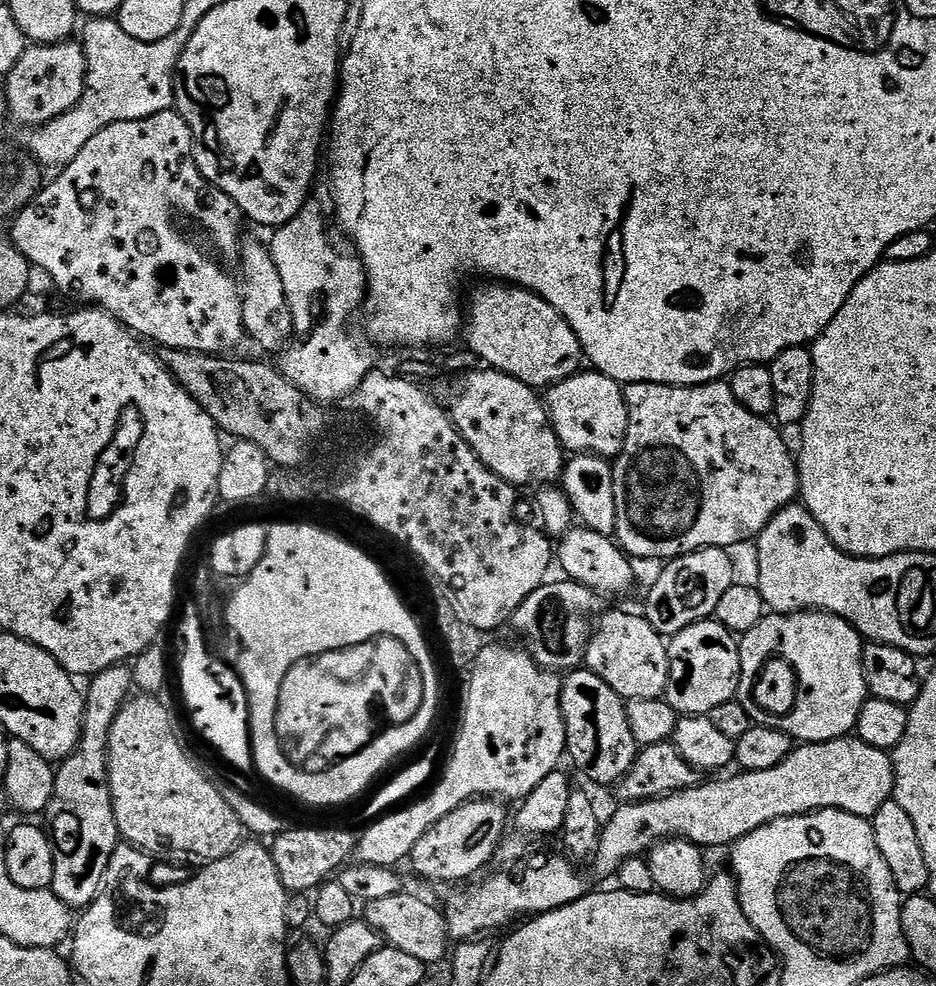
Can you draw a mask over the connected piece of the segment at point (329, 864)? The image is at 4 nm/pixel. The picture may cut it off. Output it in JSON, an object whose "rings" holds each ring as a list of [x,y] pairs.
{"rings":[[[296,828],[293,832],[281,831],[271,841],[270,851],[274,866],[278,868],[278,878],[282,878],[282,886],[292,894],[308,894],[319,888],[353,859],[357,839],[355,831],[343,832],[340,828]]]}

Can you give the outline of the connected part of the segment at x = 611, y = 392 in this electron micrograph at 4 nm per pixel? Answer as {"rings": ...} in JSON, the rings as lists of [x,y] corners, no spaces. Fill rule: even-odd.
{"rings":[[[581,370],[575,376],[566,378],[547,389],[546,407],[565,453],[587,454],[605,458],[615,458],[620,455],[626,442],[628,407],[624,401],[624,388],[618,381],[610,379],[609,376],[603,376],[595,370]]]}

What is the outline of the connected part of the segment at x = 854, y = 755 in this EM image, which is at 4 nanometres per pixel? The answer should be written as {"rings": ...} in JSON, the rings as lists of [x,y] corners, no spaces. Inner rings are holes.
{"rings":[[[849,734],[843,736],[840,740],[831,740],[825,744],[805,744],[801,743],[799,746],[793,747],[792,752],[782,762],[778,762],[778,766],[770,766],[770,770],[762,770],[761,772],[745,772],[741,771],[740,776],[732,776],[729,780],[716,780],[720,778],[712,778],[707,782],[701,782],[694,788],[683,788],[680,792],[672,792],[669,796],[660,796],[657,800],[643,800],[641,804],[629,804],[627,802],[621,803],[620,809],[613,814],[612,817],[607,817],[606,823],[603,825],[600,834],[600,848],[597,850],[594,857],[594,865],[596,864],[596,872],[600,876],[615,877],[627,860],[634,860],[643,857],[645,854],[652,851],[661,840],[669,838],[683,838],[689,840],[691,844],[700,845],[701,849],[709,850],[708,848],[720,848],[731,846],[740,840],[746,834],[750,834],[754,830],[758,830],[762,826],[766,826],[775,820],[781,820],[787,816],[806,816],[810,812],[821,812],[827,808],[834,810],[842,810],[846,814],[854,814],[855,816],[862,816],[871,818],[878,810],[878,806],[882,806],[886,801],[893,799],[896,791],[896,771],[892,765],[892,757],[889,753],[878,750],[874,746],[870,746],[866,742],[862,742],[855,735]]]}

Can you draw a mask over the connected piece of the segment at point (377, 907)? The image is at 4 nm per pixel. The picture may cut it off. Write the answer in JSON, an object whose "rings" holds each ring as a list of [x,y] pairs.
{"rings":[[[401,890],[390,898],[378,898],[378,902],[364,904],[362,919],[376,931],[385,945],[402,950],[402,954],[410,954],[410,958],[418,958],[418,962],[426,966],[432,966],[444,955],[444,959],[449,955],[450,937],[443,911],[427,904],[420,896],[411,896],[408,890]]]}

